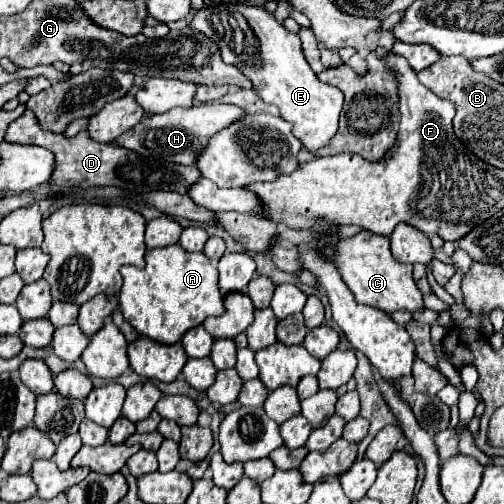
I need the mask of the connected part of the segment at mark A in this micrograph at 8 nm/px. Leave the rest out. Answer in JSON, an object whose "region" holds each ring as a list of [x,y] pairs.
{"region":[[[171,245],[149,249],[145,261],[147,265],[143,269],[131,265],[121,269],[123,287],[119,293],[123,317],[139,335],[173,345],[185,331],[201,325],[207,317],[223,315],[223,297],[217,287],[219,271],[203,253],[187,253],[185,249],[179,249],[179,245]]]}

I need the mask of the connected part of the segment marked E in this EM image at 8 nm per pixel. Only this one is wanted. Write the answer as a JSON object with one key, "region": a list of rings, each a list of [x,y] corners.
{"region":[[[209,5],[207,9],[195,11],[191,27],[217,43],[223,61],[239,67],[239,71],[251,79],[265,103],[279,107],[281,117],[293,123],[293,135],[307,151],[317,151],[331,141],[337,133],[343,93],[317,79],[303,57],[299,35],[289,33],[283,23],[273,17],[273,13],[251,5]]]}

